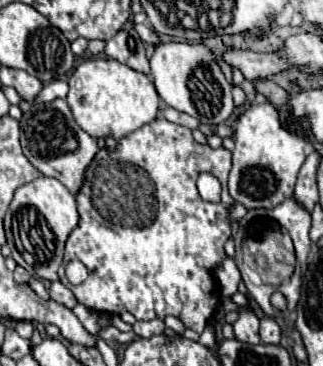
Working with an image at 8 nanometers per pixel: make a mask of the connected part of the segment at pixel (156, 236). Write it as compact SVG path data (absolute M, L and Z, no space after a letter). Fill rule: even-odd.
M153 119L153 123L129 133L117 141L113 151L99 149L99 153L93 157L93 163L89 163L85 169L85 183L81 185L81 191L75 193L81 223L87 221L93 227L75 227L71 231L65 245L63 265L59 267L61 283L71 289L77 301L91 311L109 315L121 315L123 311L129 311L135 315L135 319L145 321L173 315L181 319L185 327L201 333L219 303L213 267L225 259L223 245L231 237L229 209L235 201L227 193L229 171L231 151L225 147L211 149L209 145L201 145L193 139L187 127L169 123L165 119ZM201 173L211 173L221 181L223 193L219 203L205 203L201 199L195 187ZM73 259L79 259L89 271L89 277L81 285L71 285L65 277L65 265Z

